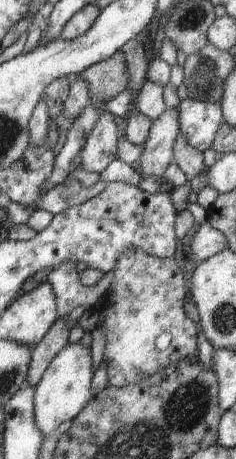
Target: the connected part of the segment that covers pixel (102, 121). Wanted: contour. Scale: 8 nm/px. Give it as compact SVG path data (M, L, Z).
M104 111L98 115L90 135L82 149L81 166L90 173L102 173L110 163L118 157L118 125L114 123L114 115Z

